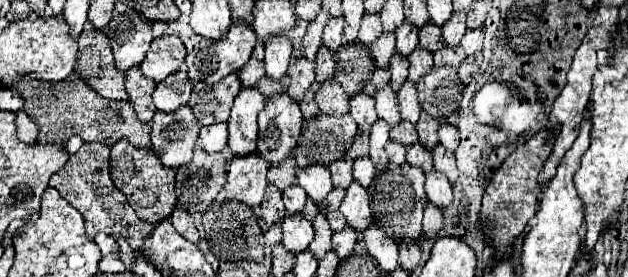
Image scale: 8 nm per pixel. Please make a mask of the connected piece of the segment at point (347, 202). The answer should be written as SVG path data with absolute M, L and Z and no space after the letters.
M356 181L348 187L346 197L340 205L340 213L346 217L346 223L358 233L366 231L372 225L372 213L368 209L368 191Z

